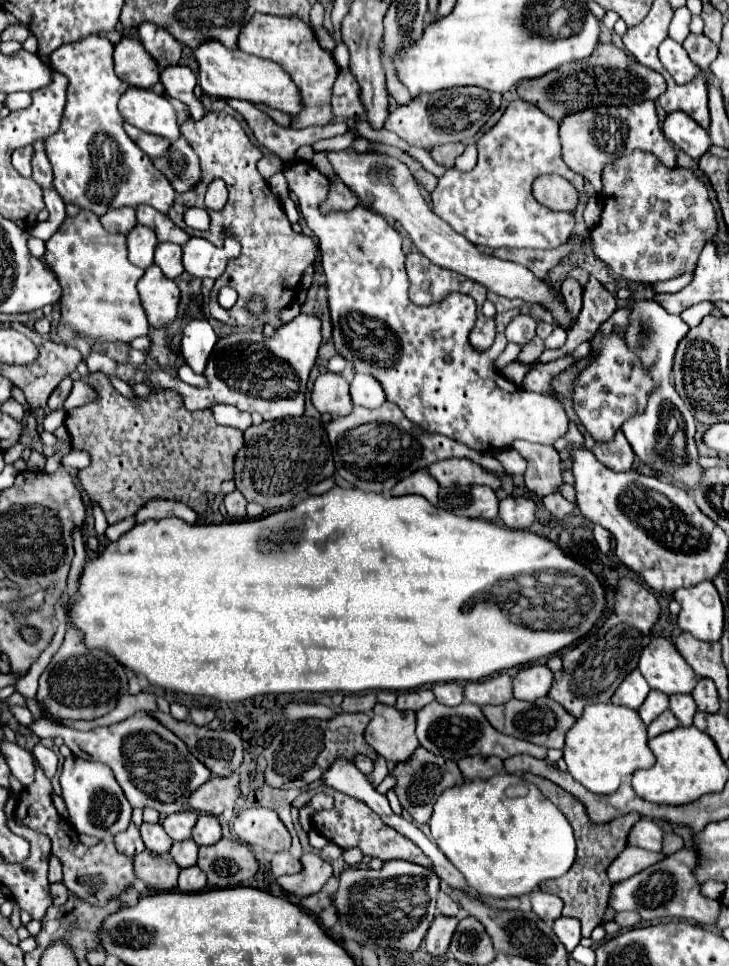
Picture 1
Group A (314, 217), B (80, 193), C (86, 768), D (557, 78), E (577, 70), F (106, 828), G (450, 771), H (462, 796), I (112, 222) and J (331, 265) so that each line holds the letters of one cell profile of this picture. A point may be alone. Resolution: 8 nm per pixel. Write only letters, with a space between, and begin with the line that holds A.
A J
B
C F
D E
G
H
I

